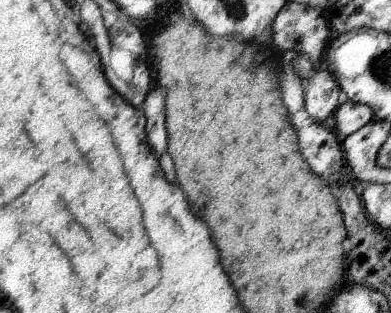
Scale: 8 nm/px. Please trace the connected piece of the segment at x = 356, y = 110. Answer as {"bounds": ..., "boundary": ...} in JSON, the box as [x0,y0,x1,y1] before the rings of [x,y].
{"bounds":[333,99,374,139],"boundary":[[[343,99],[339,108],[334,112],[334,119],[335,127],[333,130],[340,139],[343,139],[370,123],[374,117],[372,108],[367,104]]]}

